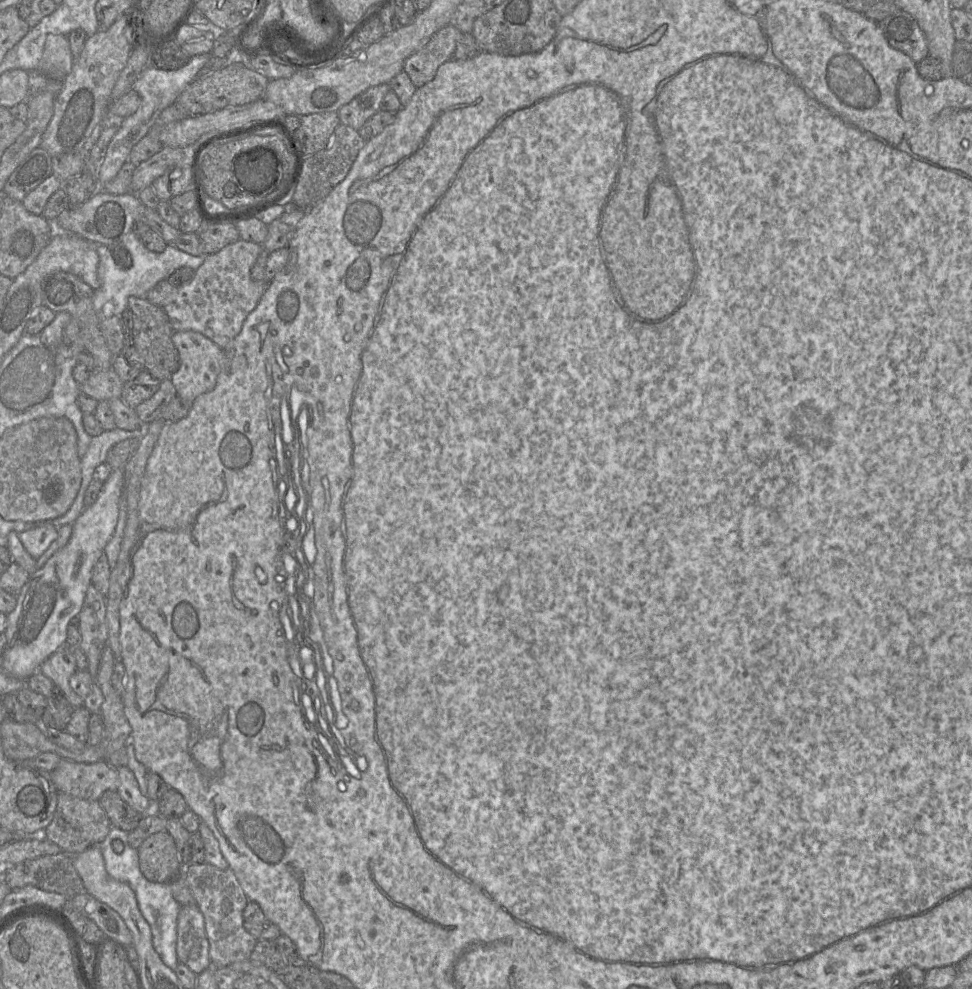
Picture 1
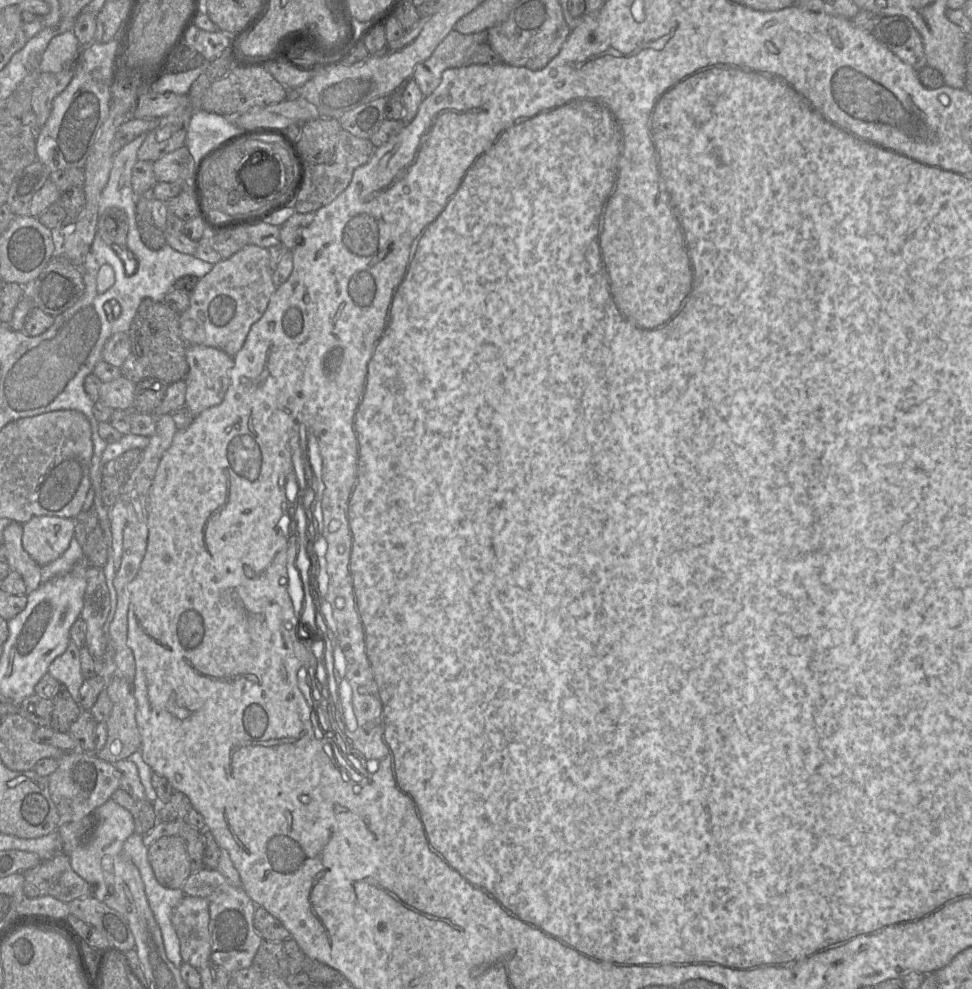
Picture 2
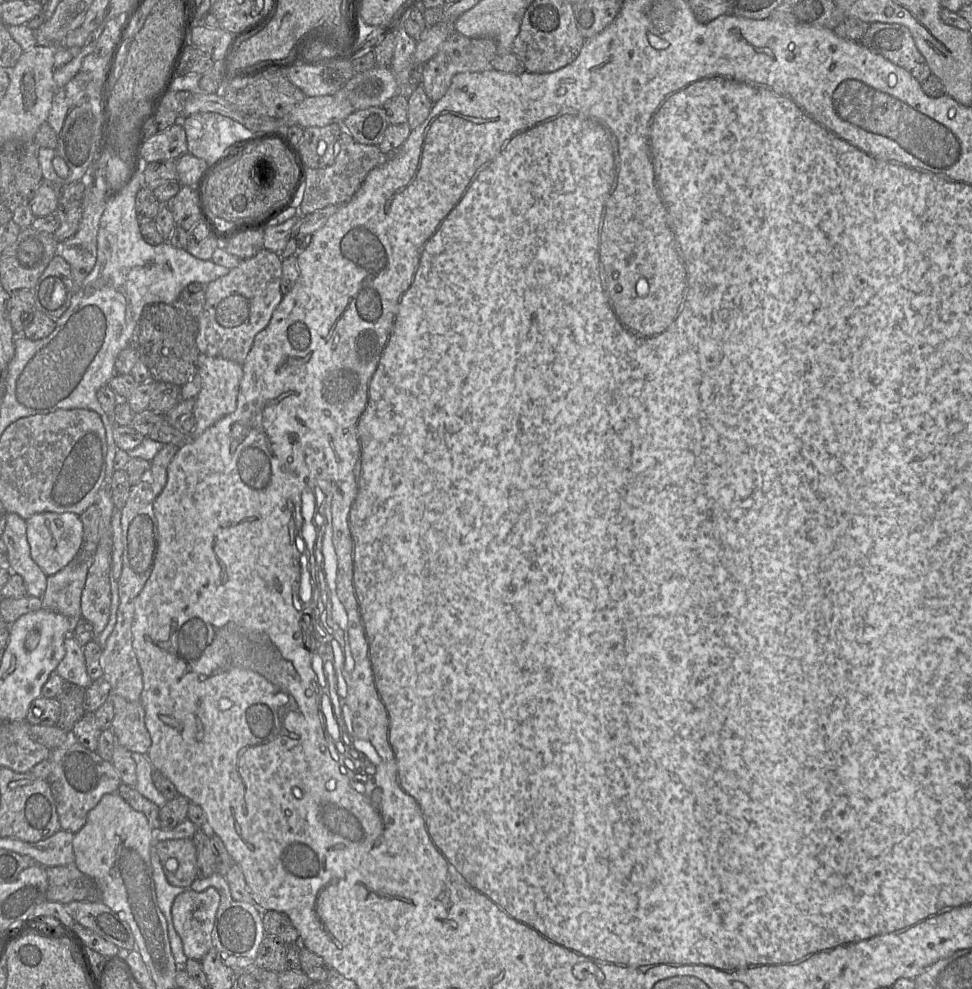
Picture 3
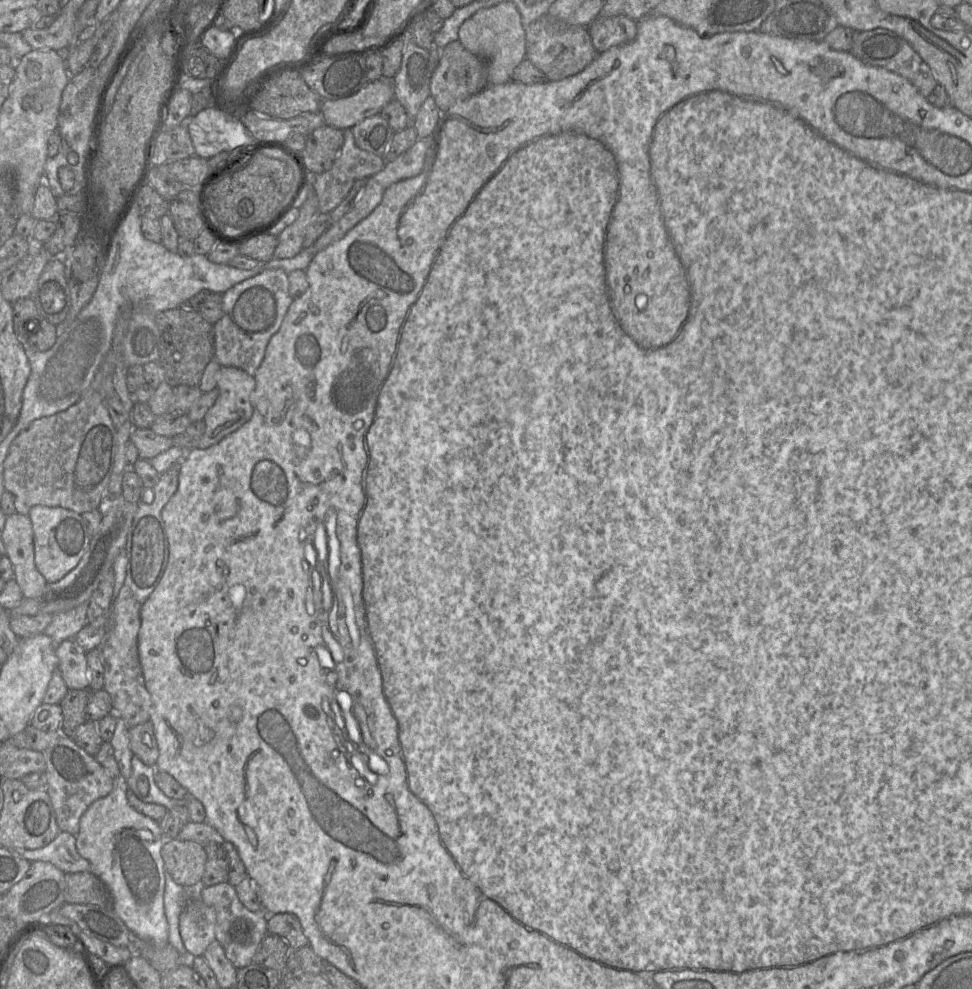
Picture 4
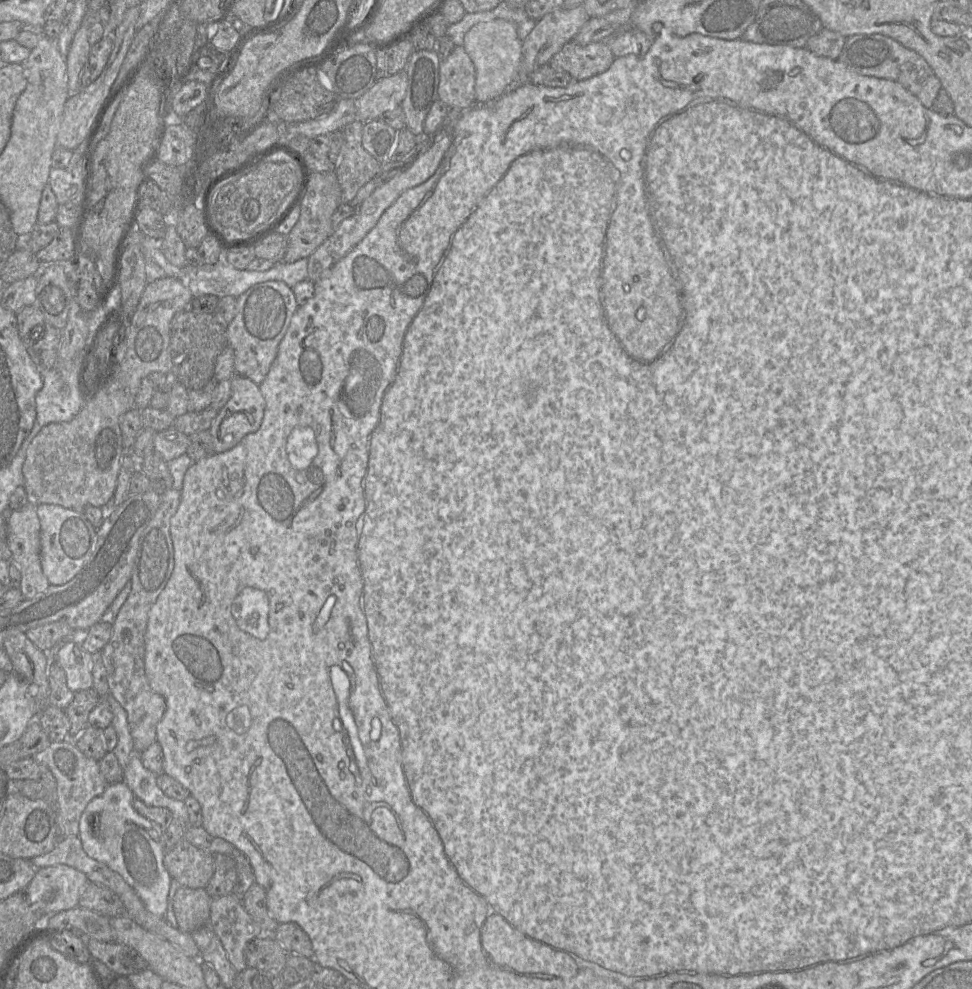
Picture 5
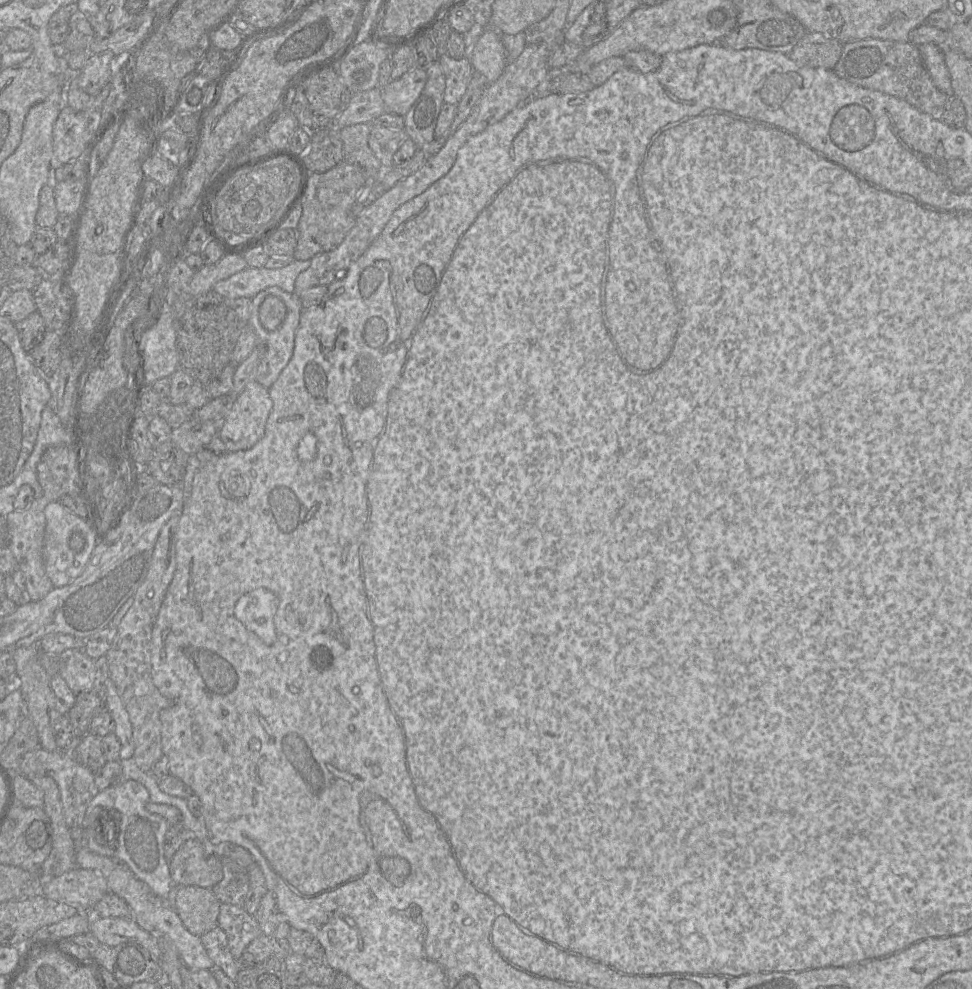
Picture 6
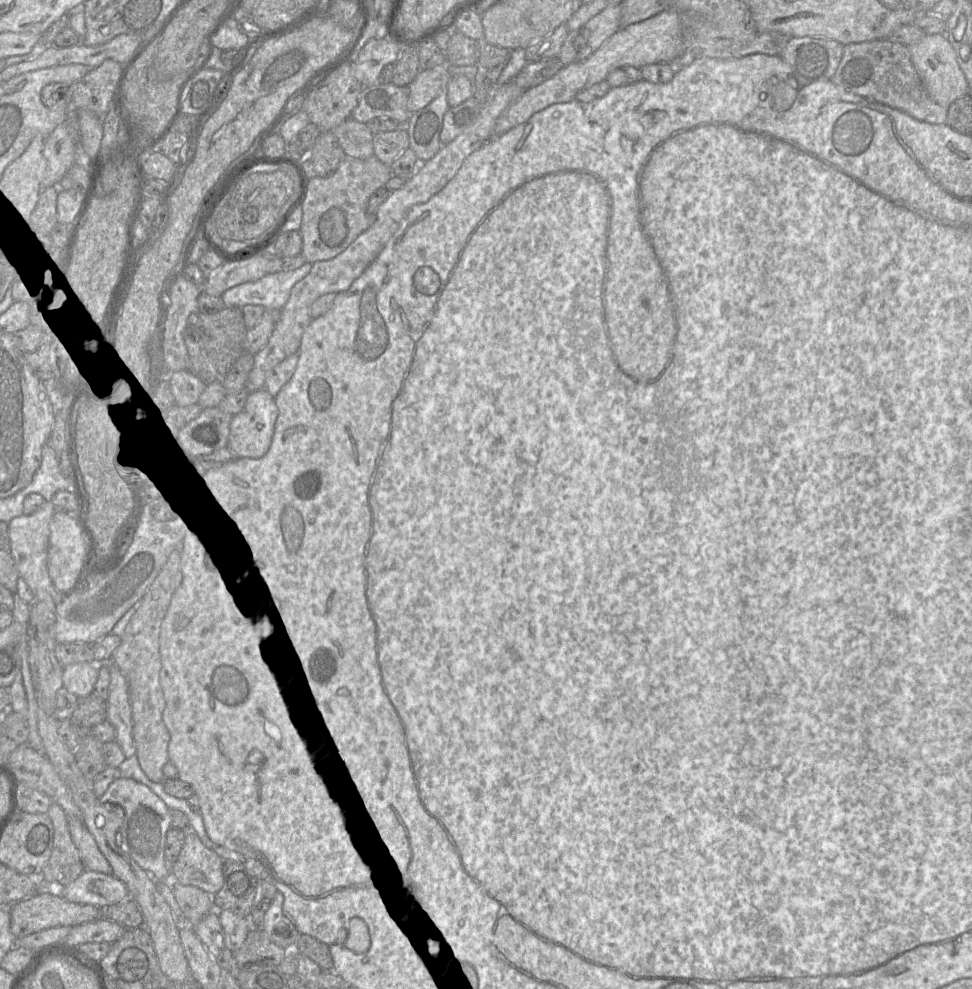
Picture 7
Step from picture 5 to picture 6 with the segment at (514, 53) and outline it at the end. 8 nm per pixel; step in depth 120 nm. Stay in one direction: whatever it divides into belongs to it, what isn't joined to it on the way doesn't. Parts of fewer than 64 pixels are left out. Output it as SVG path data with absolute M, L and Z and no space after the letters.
M485 28L467 58L473 72L481 74L488 85L494 83L508 65L502 35L495 29Z

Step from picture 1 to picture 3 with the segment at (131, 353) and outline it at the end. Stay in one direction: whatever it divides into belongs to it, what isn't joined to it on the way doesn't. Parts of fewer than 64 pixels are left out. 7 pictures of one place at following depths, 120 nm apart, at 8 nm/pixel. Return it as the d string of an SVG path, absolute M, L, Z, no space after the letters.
M153 303L144 307L131 344L136 347L139 359L149 368L155 381L183 386L197 373L200 356L197 333L197 318L183 305Z

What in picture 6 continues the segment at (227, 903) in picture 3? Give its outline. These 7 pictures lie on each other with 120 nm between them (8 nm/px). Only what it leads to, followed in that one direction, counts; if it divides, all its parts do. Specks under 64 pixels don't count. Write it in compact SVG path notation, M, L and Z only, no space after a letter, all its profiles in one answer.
M220 904L217 925L225 932L228 949L237 962L245 947L262 934L255 917L232 904Z

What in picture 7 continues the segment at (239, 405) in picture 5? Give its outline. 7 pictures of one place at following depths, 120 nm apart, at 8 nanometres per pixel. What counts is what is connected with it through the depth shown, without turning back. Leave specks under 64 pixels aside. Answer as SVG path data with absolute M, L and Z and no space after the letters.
M264 388L250 392L244 409L232 417L227 447L240 458L263 457L269 450L278 407Z

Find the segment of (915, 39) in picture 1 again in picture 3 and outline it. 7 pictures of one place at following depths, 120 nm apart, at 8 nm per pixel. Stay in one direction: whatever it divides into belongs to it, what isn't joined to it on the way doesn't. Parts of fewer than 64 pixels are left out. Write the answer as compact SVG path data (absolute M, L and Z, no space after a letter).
M872 23L860 43L906 69L920 84L931 75L929 65L918 50L910 30L903 25Z

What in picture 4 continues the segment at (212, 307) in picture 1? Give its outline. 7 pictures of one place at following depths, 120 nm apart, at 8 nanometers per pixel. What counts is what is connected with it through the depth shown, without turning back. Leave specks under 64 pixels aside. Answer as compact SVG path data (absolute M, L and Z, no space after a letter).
M265 269L222 293L223 315L213 324L214 360L221 366L240 368L254 377L263 361L270 339L280 329L293 301L294 299L289 294L288 273L282 269Z

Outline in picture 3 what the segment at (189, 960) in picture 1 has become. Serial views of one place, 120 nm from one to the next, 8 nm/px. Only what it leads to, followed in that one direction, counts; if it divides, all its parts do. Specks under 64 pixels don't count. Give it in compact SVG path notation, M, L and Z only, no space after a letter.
M188 888L174 899L172 921L187 959L201 961L213 949L212 930L219 902L215 888L202 892Z

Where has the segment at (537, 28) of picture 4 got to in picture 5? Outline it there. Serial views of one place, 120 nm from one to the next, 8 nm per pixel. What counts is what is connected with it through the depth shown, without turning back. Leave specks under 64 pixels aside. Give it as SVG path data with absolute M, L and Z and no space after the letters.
M570 41L551 58L549 65L581 81L605 72L614 60L606 42L581 46Z

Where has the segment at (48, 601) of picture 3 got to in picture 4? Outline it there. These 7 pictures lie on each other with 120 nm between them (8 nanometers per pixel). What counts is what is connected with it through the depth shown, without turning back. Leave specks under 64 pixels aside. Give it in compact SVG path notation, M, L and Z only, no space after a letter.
M88 603L81 604L69 611L53 614L50 625L44 633L57 646L66 639L74 639L76 634L86 625Z

